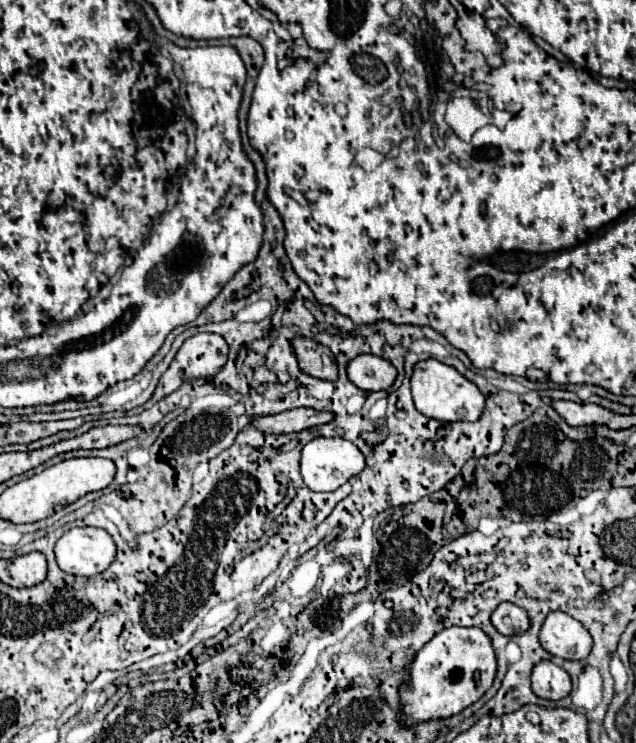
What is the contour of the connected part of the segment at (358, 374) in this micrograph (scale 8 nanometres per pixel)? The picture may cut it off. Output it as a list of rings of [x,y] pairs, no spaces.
[[[372,354],[356,356],[356,360],[348,364],[348,378],[366,392],[388,390],[394,384],[396,376],[398,372],[392,366],[392,362],[380,356],[372,356]]]

